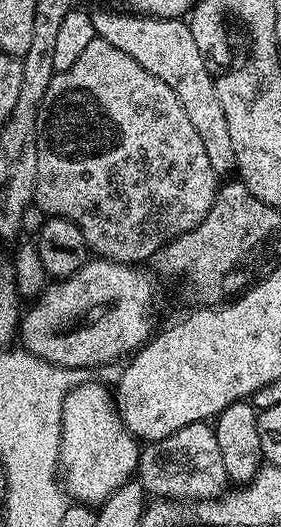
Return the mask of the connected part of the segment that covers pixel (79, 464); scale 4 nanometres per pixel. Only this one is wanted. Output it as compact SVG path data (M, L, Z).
M82 383L66 395L60 432L60 462L66 489L80 503L102 503L137 472L141 446L124 426L113 394L104 385Z

